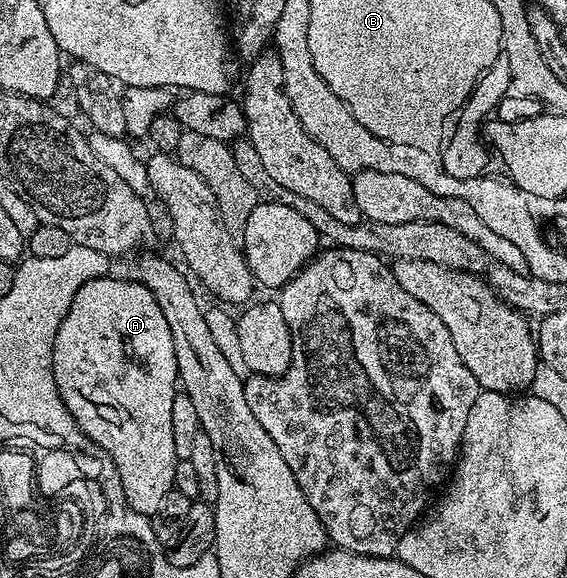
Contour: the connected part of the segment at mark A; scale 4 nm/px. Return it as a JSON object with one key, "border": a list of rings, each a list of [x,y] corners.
{"border":[[[108,275],[85,283],[77,291],[65,319],[61,319],[61,327],[55,336],[55,342],[53,343],[53,375],[57,383],[59,397],[65,403],[69,415],[73,415],[77,427],[81,427],[81,431],[113,459],[117,475],[121,475],[121,487],[125,491],[127,507],[132,508],[136,513],[148,515],[157,511],[157,507],[161,504],[161,498],[164,495],[169,495],[169,491],[175,488],[173,471],[177,458],[173,447],[173,399],[177,392],[179,379],[177,355],[173,355],[173,335],[169,335],[169,323],[165,323],[165,315],[161,315],[161,307],[157,307],[157,299],[153,299],[151,292],[137,279],[122,281],[119,277]]]}

